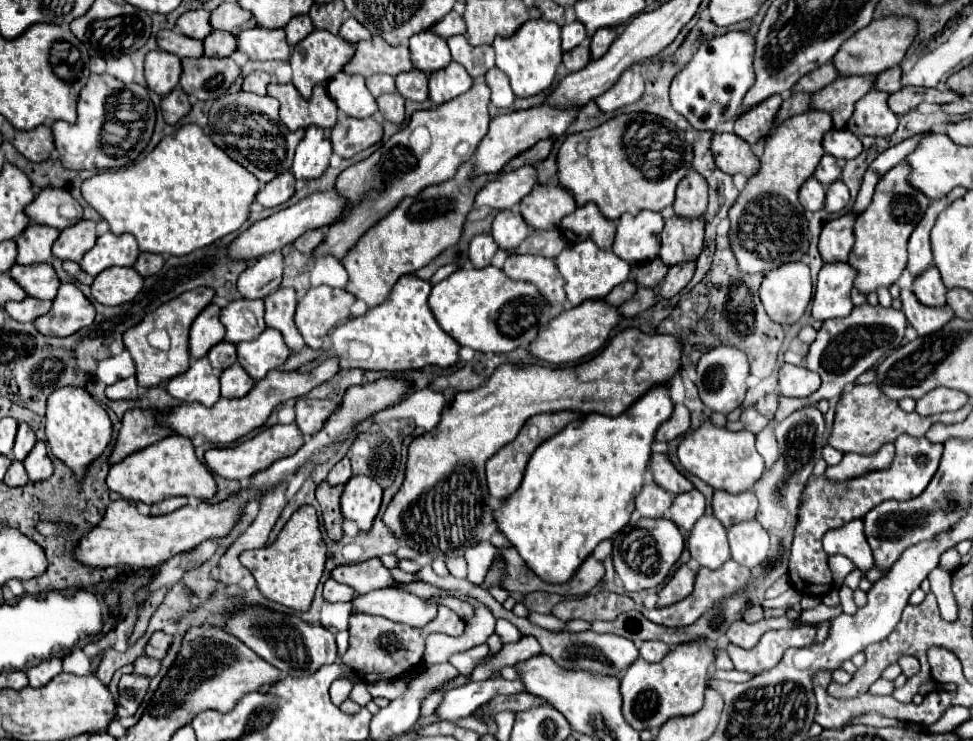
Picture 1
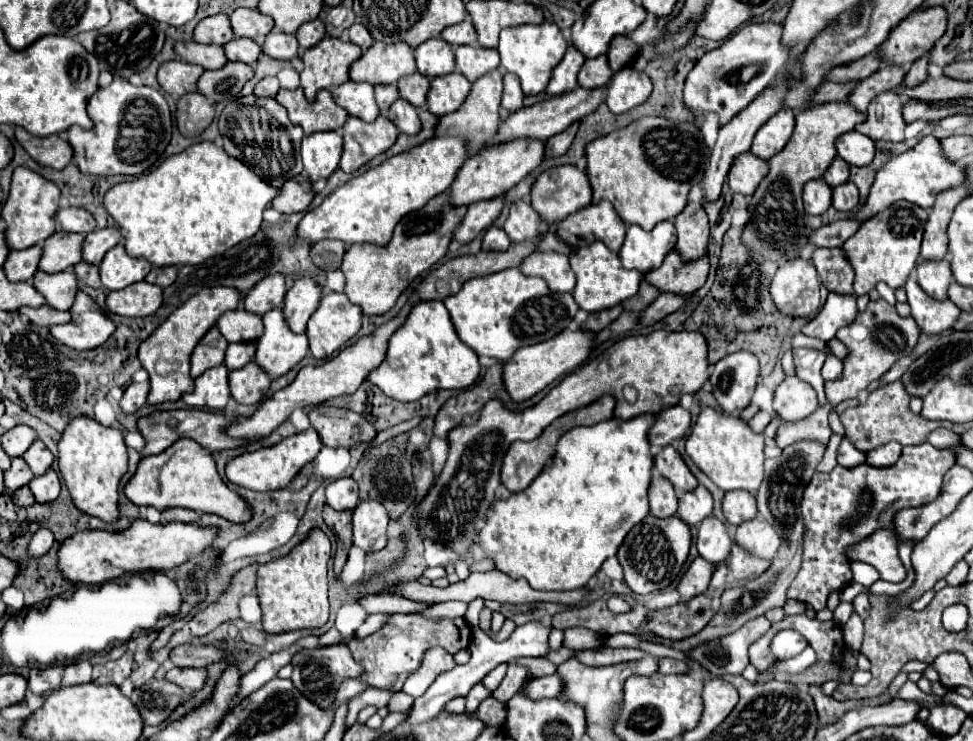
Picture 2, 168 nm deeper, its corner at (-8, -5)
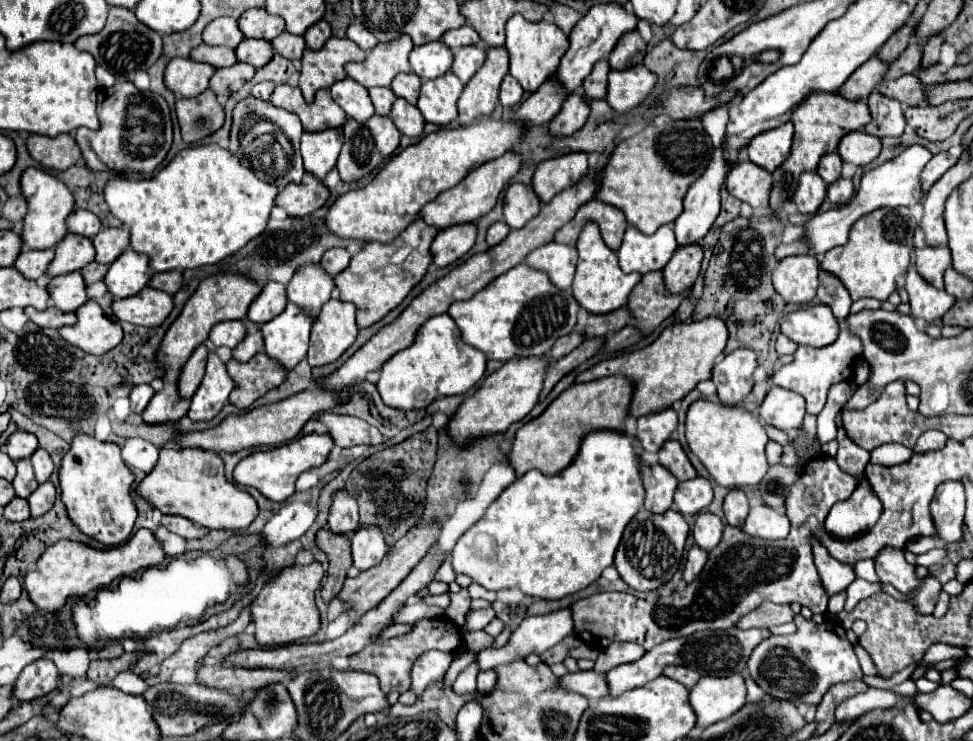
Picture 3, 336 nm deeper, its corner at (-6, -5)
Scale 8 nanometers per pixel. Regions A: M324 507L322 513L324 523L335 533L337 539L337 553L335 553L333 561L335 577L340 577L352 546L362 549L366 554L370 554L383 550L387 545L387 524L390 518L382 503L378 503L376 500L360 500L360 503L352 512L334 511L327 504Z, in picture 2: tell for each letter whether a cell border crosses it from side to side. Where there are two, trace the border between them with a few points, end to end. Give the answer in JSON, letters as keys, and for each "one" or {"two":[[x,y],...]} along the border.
{"A":{"two":[[351,512],[351,529],[353,545]]}}

